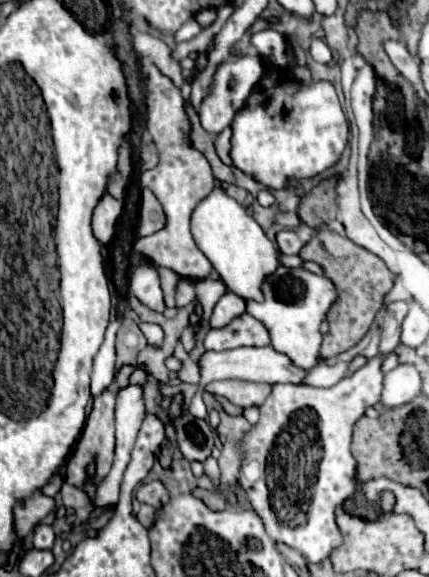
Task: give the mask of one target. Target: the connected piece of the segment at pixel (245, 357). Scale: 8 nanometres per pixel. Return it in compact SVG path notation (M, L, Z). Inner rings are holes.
M261 346L261 348L231 348L231 350L221 350L221 352L205 352L199 362L199 372L201 372L201 386L213 382L213 380L249 380L249 382L267 382L267 384L277 384L277 382L291 382L299 384L303 376L307 374L305 370L297 368L285 354L279 354L273 350L273 346Z

